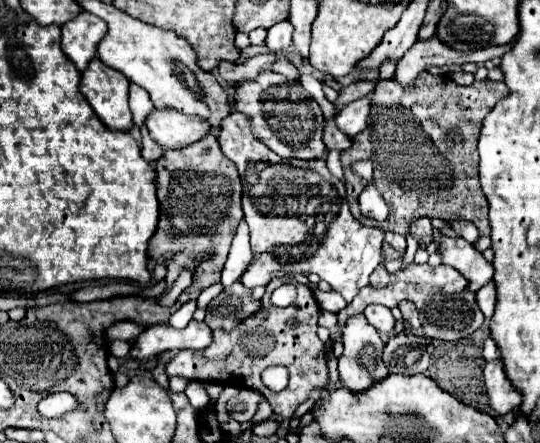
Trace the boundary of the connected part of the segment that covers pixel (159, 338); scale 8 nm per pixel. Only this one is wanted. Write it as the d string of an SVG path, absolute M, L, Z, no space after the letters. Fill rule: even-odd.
M190 321L184 329L174 329L170 325L152 325L138 335L138 341L130 351L130 357L144 361L158 357L162 351L204 349L210 343L212 331L206 323Z

